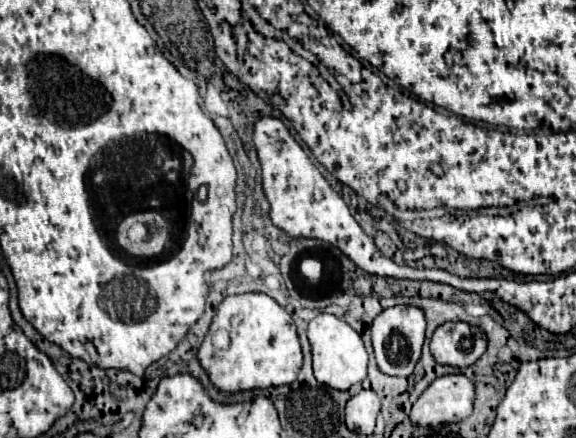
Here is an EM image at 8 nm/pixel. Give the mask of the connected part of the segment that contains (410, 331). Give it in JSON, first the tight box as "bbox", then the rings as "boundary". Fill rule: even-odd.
{"bbox":[372,304,426,376],"boundary":[[[398,304],[382,310],[372,322],[372,346],[378,368],[388,376],[410,376],[420,358],[424,334],[426,334],[426,316],[422,308]]]}

